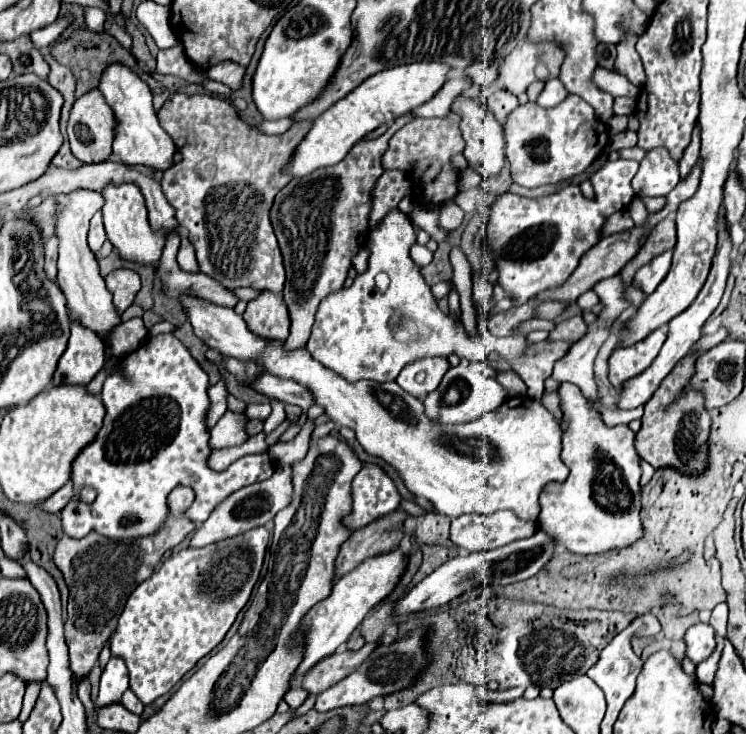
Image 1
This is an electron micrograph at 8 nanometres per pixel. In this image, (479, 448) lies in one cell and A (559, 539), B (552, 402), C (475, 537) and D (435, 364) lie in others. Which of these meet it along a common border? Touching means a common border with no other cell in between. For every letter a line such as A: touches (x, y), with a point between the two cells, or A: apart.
A: touches (554, 480)
B: touches (550, 412)
C: touches (496, 512)
D: touches (407, 391)

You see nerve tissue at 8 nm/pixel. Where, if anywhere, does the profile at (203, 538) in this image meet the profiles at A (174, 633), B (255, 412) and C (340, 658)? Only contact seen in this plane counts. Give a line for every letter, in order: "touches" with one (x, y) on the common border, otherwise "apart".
A: touches (229, 537)
B: apart
C: apart

